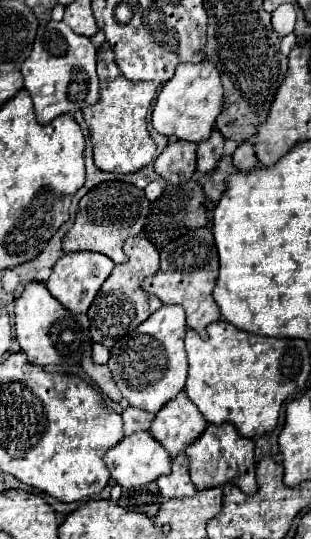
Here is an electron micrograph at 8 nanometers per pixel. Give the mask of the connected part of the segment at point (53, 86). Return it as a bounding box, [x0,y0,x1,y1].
[22,21,98,125]

